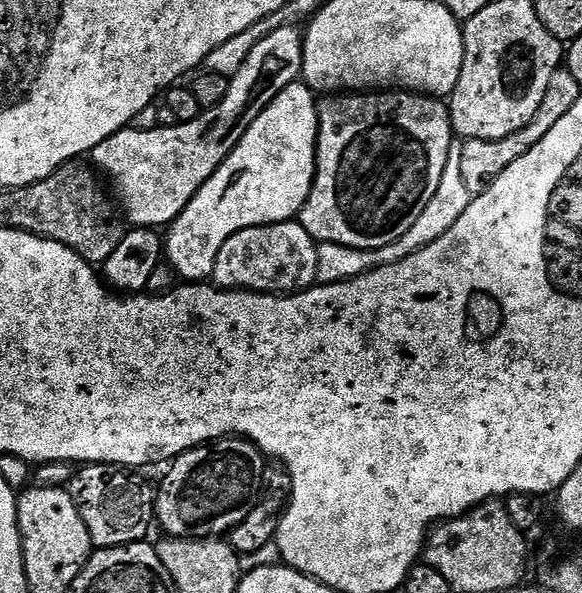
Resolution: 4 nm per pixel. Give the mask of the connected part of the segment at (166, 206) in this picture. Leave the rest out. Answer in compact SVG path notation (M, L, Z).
M291 25L268 33L233 75L224 99L210 110L203 110L196 121L175 122L174 127L159 125L150 130L117 131L94 147L93 166L104 175L106 171L105 178L114 182L121 210L134 227L162 229L173 223L232 149L236 149L252 121L288 85L299 82L305 38L298 29Z

